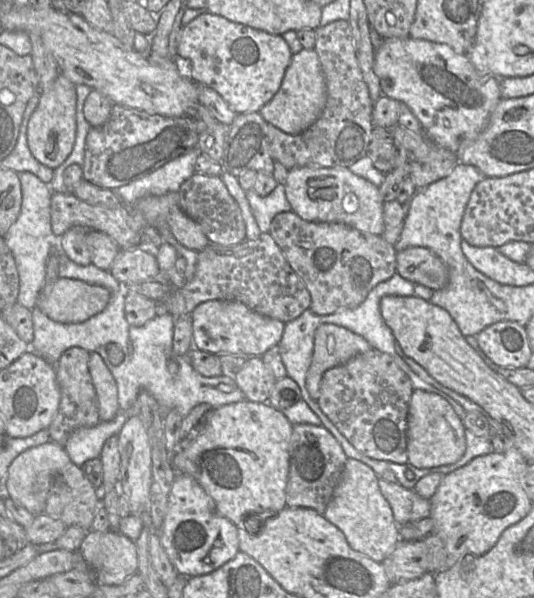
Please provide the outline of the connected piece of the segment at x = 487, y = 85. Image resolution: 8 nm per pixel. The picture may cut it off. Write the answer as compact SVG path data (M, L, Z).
M410 36L385 39L374 53L373 67L380 80L382 95L405 103L419 120L425 135L435 144L454 153L465 138L475 138L484 129L501 99L500 78L480 72L468 54L457 53L443 43Z

